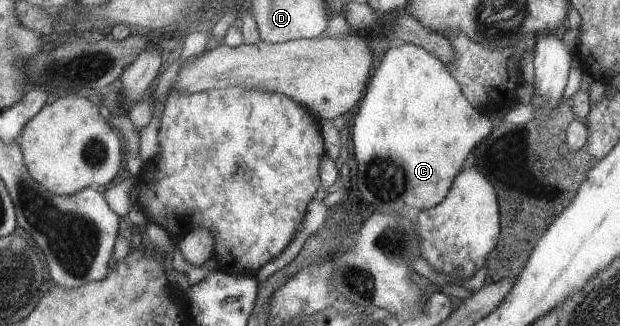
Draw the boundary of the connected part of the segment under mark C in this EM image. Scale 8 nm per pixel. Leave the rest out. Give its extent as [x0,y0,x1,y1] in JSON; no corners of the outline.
[352,42,494,213]

